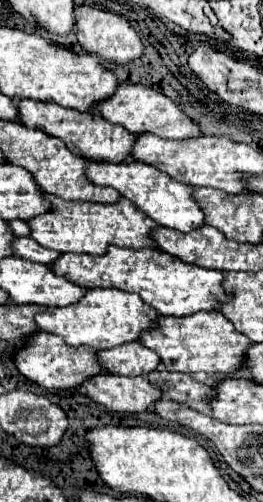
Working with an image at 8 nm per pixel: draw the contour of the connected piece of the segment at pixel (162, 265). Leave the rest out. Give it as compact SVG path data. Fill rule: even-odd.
M111 247L107 255L75 255L65 253L59 261L49 265L53 273L67 277L71 283L83 285L83 289L95 287L117 287L121 291L137 293L147 305L159 309L159 313L169 317L187 317L197 311L215 311L217 305L229 301L229 293L223 287L223 271L195 267L175 259L161 249L123 249Z

